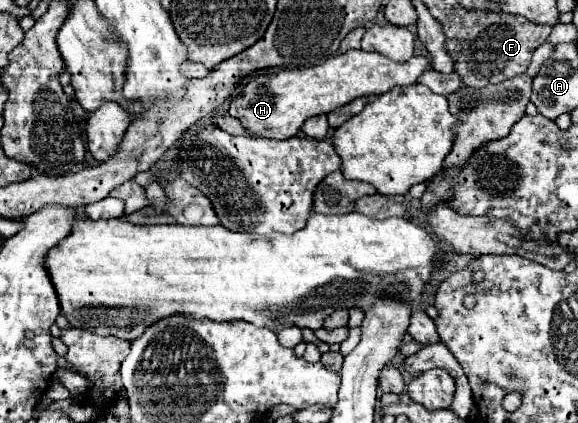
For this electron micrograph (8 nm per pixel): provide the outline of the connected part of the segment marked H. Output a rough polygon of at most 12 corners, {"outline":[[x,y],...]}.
{"outline":[[350,50],[252,74],[230,102],[250,136],[288,140],[354,98],[430,66]]}

